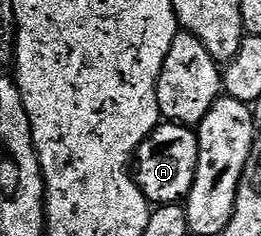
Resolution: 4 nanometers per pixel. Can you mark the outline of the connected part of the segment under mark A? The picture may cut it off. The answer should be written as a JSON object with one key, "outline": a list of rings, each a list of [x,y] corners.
{"outline":[[[163,121],[136,148],[136,181],[147,202],[155,207],[181,203],[196,176],[198,135],[191,127]]]}

